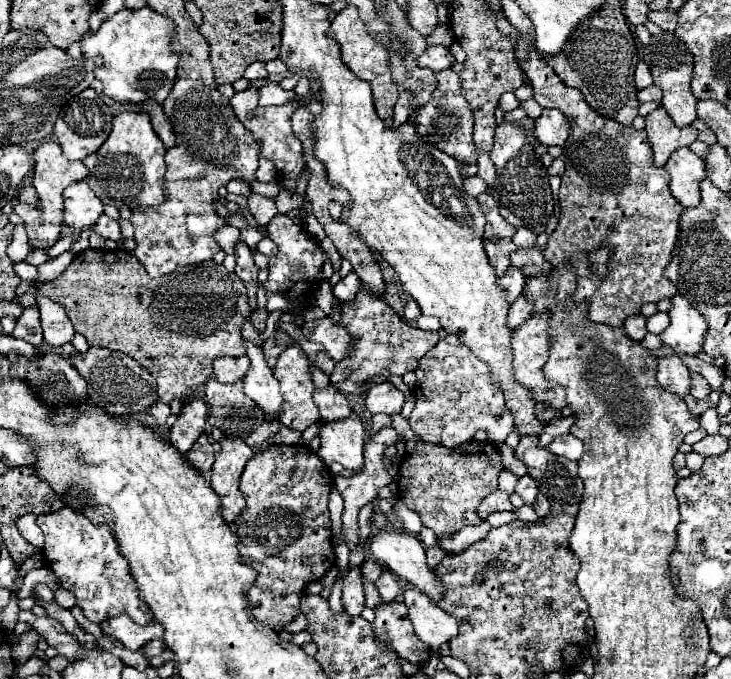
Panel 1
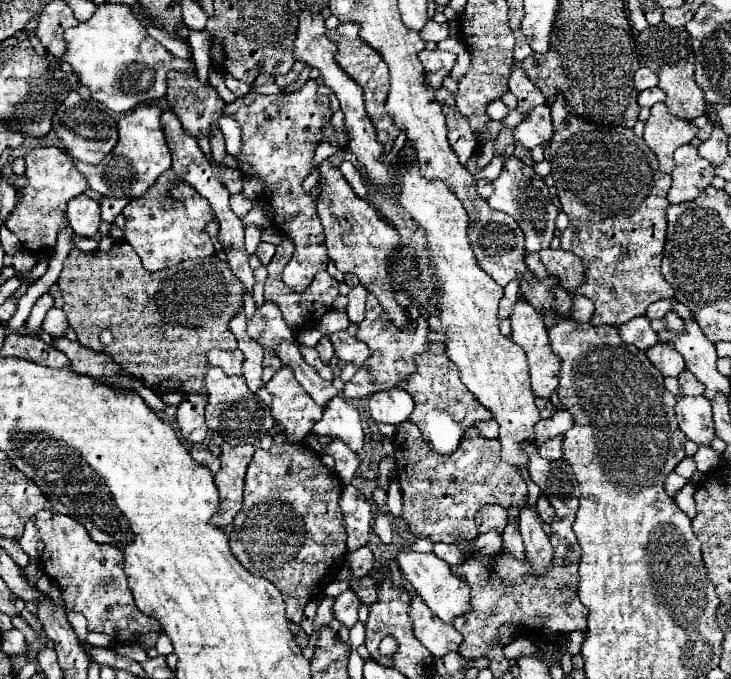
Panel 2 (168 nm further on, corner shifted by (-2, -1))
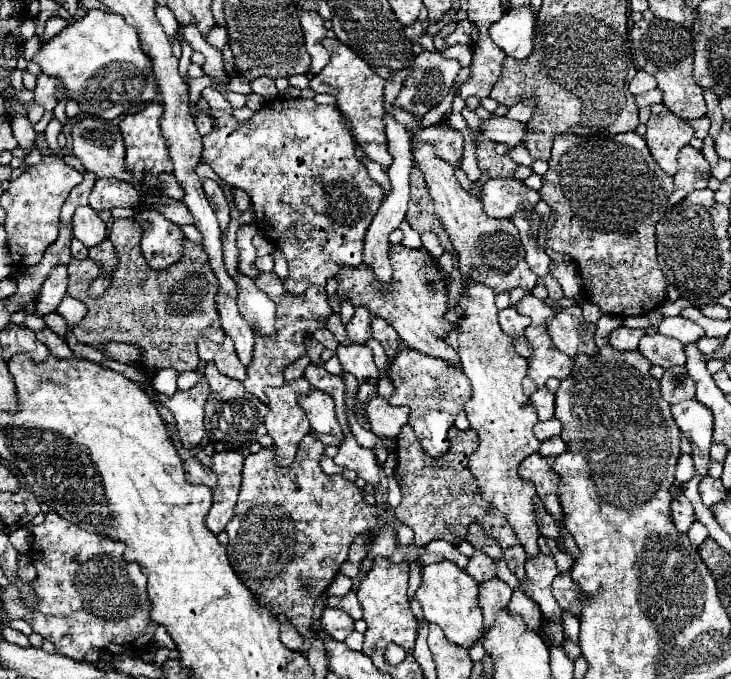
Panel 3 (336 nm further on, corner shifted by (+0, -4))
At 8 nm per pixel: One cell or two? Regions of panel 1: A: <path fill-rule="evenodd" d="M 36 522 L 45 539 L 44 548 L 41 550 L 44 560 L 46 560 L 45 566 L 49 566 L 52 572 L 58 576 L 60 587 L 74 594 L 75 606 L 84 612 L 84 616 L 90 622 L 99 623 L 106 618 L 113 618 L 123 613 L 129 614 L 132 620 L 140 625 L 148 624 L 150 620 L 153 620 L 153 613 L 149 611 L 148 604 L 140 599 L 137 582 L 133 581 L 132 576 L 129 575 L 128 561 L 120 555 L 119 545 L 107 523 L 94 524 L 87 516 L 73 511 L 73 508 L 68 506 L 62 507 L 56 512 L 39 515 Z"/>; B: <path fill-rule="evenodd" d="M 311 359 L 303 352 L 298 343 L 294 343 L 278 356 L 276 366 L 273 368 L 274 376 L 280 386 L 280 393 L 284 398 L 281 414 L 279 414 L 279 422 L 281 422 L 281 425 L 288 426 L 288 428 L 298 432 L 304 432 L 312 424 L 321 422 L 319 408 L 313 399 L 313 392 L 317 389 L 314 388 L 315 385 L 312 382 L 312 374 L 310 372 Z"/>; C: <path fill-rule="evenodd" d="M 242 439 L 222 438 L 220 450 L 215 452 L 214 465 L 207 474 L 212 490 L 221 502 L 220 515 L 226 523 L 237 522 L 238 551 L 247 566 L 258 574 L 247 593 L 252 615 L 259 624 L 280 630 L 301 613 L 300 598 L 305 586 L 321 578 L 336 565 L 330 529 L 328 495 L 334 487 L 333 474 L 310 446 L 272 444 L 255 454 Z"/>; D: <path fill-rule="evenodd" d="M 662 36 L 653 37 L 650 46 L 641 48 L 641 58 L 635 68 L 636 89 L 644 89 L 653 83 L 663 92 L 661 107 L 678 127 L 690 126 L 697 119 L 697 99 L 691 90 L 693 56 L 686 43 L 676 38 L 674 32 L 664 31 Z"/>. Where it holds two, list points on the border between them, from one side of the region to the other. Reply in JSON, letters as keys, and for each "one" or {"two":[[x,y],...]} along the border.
{"A":"one","B":"one","C":{"two":[[255,454],[243,467],[238,481],[238,490],[243,496],[245,504],[236,521]]},"D":{"two":[[641,56],[648,66],[653,82]]}}

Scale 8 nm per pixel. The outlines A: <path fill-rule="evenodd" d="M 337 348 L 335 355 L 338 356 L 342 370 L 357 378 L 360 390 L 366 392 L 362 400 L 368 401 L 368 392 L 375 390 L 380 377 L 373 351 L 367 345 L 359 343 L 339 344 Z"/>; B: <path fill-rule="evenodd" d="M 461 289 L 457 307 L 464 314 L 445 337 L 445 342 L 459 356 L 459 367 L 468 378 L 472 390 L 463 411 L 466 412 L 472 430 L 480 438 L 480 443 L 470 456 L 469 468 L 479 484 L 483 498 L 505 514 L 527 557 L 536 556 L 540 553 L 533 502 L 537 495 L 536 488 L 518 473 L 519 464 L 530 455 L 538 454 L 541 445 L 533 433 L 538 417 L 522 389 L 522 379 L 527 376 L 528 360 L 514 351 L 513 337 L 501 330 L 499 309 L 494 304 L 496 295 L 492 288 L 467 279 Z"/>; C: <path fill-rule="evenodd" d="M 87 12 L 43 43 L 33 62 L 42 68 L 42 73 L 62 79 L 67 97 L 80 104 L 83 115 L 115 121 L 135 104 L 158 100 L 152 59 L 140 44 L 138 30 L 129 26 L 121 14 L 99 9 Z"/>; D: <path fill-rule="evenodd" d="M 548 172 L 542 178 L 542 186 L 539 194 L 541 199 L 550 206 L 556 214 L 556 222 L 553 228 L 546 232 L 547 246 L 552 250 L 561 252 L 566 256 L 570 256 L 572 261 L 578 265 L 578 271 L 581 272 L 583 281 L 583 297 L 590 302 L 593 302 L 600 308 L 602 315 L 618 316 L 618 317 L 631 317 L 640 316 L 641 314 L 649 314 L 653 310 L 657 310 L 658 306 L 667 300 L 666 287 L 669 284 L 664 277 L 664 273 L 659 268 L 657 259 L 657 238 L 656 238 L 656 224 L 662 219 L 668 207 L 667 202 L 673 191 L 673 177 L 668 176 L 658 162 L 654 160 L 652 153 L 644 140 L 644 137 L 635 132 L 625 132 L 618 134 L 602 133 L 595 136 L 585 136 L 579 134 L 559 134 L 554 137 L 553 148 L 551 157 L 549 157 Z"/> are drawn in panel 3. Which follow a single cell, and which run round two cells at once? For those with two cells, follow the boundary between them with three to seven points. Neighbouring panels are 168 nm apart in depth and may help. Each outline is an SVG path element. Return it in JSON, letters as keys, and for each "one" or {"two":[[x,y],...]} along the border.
{"A":"one","B":"one","C":"one","D":"one"}

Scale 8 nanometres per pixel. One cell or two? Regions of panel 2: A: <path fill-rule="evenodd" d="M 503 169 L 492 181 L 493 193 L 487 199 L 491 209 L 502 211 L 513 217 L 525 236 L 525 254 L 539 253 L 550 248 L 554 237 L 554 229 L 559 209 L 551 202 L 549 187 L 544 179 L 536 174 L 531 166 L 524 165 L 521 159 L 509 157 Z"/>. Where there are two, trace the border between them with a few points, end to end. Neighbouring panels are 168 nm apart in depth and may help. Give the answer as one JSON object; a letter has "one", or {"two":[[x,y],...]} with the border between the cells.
{"A":"one"}

